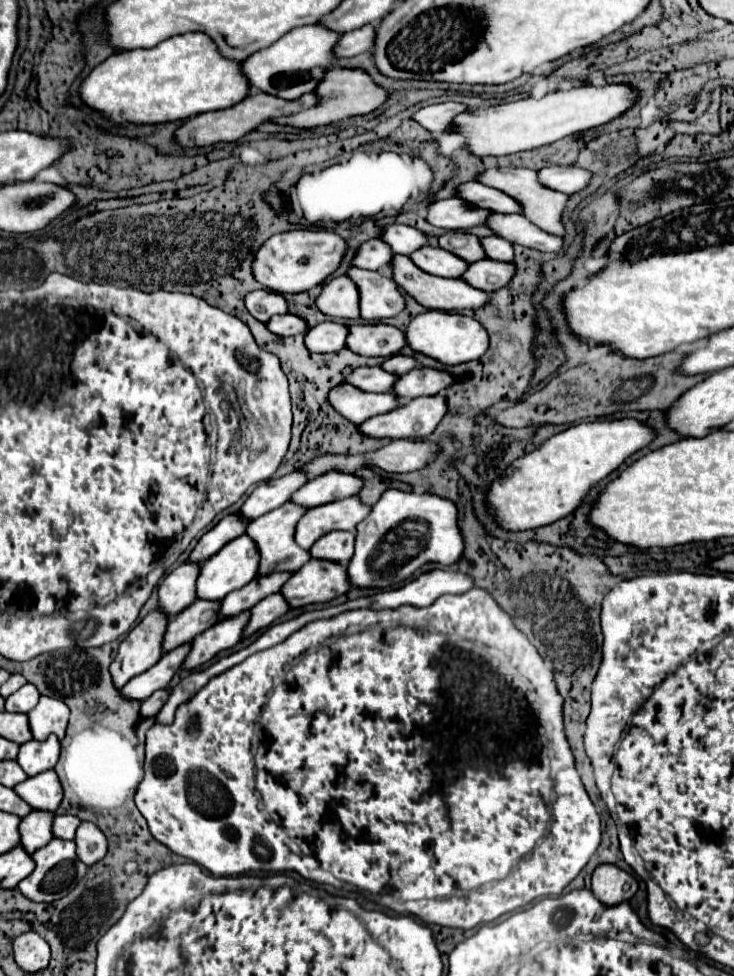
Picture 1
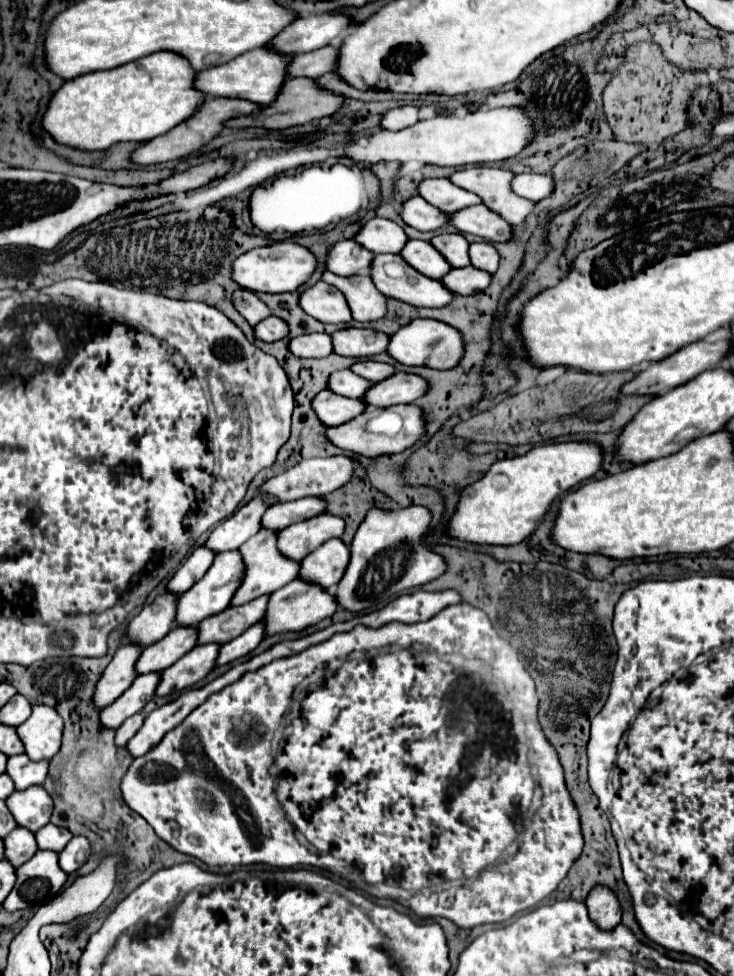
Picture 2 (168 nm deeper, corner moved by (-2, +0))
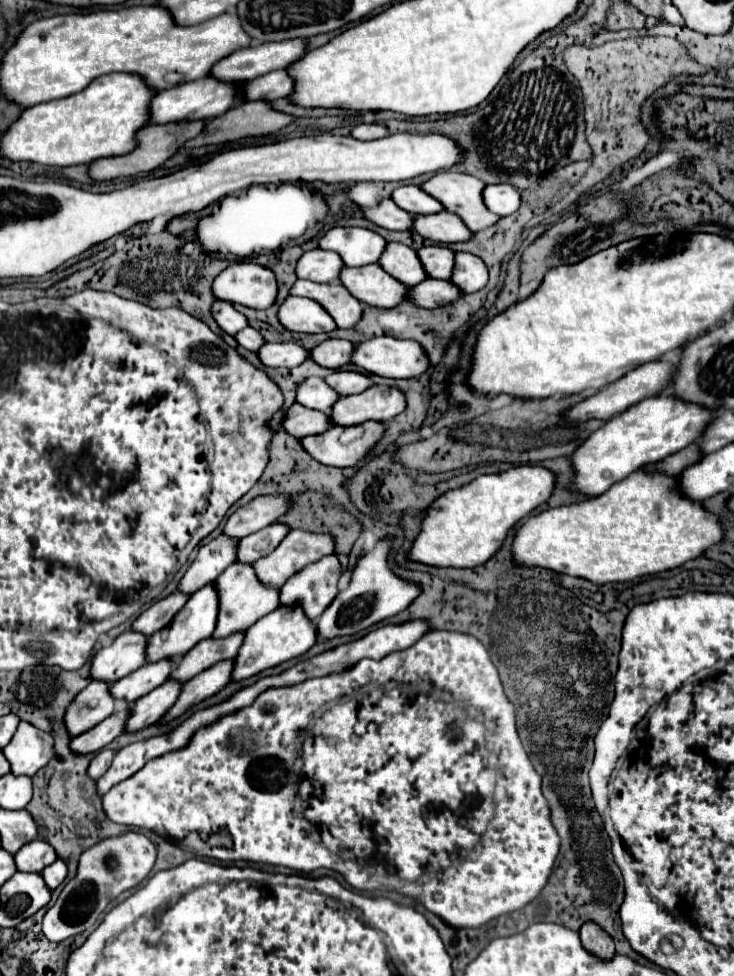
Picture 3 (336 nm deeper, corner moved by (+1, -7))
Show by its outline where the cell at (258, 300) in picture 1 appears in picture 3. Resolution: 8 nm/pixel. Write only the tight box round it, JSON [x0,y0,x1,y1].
[213,300,249,336]

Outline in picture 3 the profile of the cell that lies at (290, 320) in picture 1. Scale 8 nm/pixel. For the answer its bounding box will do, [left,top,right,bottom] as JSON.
[237,328,265,352]

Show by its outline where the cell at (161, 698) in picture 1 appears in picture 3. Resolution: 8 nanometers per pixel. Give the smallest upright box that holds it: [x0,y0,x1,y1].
[89,748,115,778]

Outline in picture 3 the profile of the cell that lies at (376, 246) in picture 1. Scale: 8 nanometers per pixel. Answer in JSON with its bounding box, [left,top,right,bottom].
[297,250,345,284]

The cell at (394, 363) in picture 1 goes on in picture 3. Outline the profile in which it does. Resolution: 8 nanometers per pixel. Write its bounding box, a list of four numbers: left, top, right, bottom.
[325,370,373,396]

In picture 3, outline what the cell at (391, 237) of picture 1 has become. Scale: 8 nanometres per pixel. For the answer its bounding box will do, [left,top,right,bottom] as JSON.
[319,228,387,266]

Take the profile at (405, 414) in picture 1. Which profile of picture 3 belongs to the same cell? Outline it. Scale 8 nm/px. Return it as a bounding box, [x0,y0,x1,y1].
[301,422,389,468]

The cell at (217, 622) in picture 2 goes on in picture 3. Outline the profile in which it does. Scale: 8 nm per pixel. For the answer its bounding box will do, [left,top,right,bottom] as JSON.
[171,632,245,682]

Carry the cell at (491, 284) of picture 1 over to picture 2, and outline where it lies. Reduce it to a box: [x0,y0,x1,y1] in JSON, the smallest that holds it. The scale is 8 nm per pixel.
[440,265,492,295]

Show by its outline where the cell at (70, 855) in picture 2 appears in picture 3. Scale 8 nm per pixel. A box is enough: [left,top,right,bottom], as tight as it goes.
[43,858,67,890]

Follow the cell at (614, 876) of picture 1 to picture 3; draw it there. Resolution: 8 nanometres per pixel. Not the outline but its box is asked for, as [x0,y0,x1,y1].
[579,922,615,958]

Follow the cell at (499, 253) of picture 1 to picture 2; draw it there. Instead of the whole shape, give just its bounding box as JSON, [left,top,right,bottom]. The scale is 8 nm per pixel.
[468,243,500,275]

